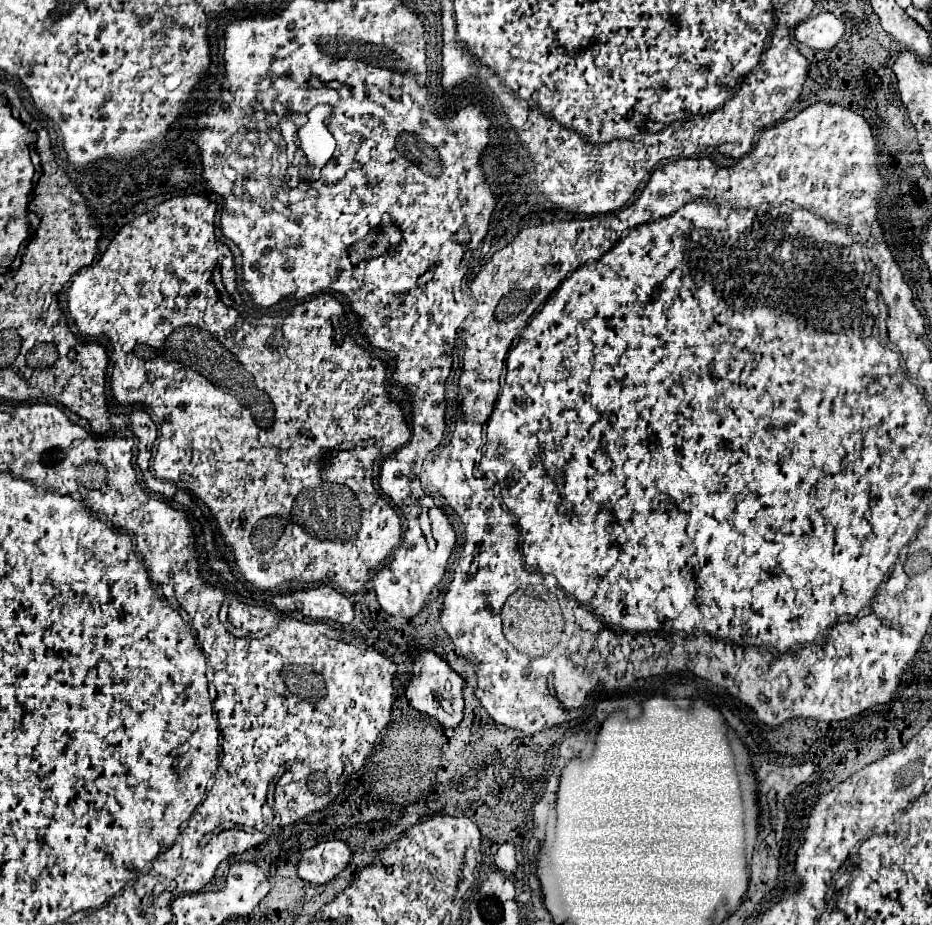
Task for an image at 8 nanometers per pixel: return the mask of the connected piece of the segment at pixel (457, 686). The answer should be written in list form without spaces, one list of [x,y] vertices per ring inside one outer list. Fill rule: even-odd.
[[[411,650],[411,654],[415,654],[413,670],[411,680],[405,688],[405,696],[409,698],[415,710],[437,718],[447,728],[455,728],[463,720],[463,678],[431,650]]]

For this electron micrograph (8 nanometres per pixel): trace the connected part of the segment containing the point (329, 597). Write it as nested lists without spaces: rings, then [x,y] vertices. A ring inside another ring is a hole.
[[[331,586],[295,590],[293,600],[301,606],[301,614],[313,620],[335,620],[349,624],[353,620],[353,604]]]

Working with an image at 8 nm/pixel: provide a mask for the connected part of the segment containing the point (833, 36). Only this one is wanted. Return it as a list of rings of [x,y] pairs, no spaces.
[[[817,14],[799,22],[793,30],[795,38],[815,50],[831,50],[845,32],[845,24],[835,14]]]

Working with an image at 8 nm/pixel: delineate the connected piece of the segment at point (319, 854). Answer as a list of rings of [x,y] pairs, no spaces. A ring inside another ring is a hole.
[[[341,840],[321,842],[307,848],[297,864],[297,876],[311,884],[325,884],[333,880],[351,860],[351,850]]]

